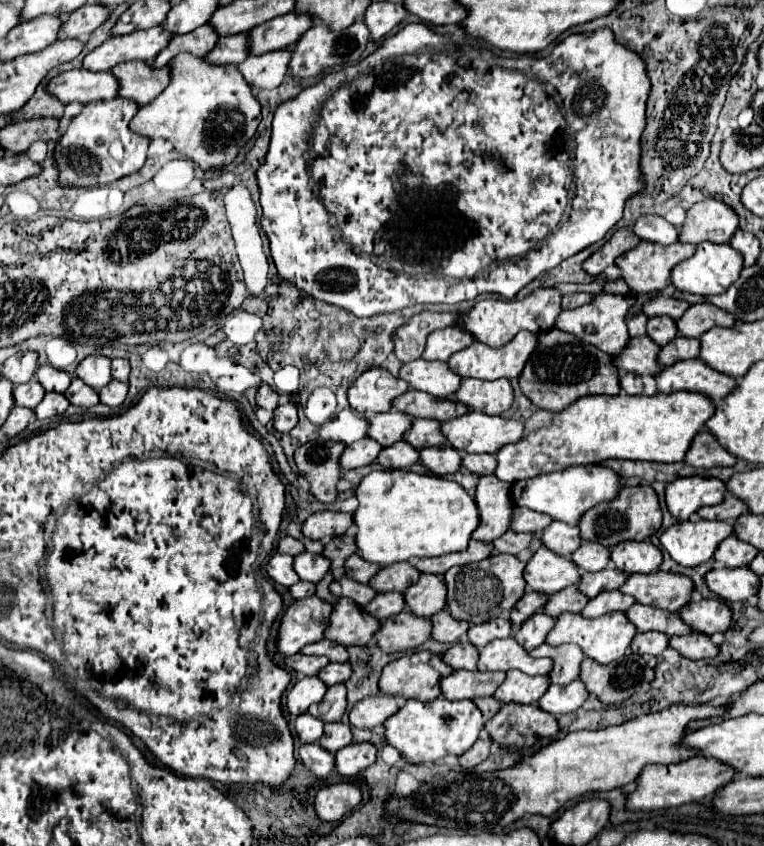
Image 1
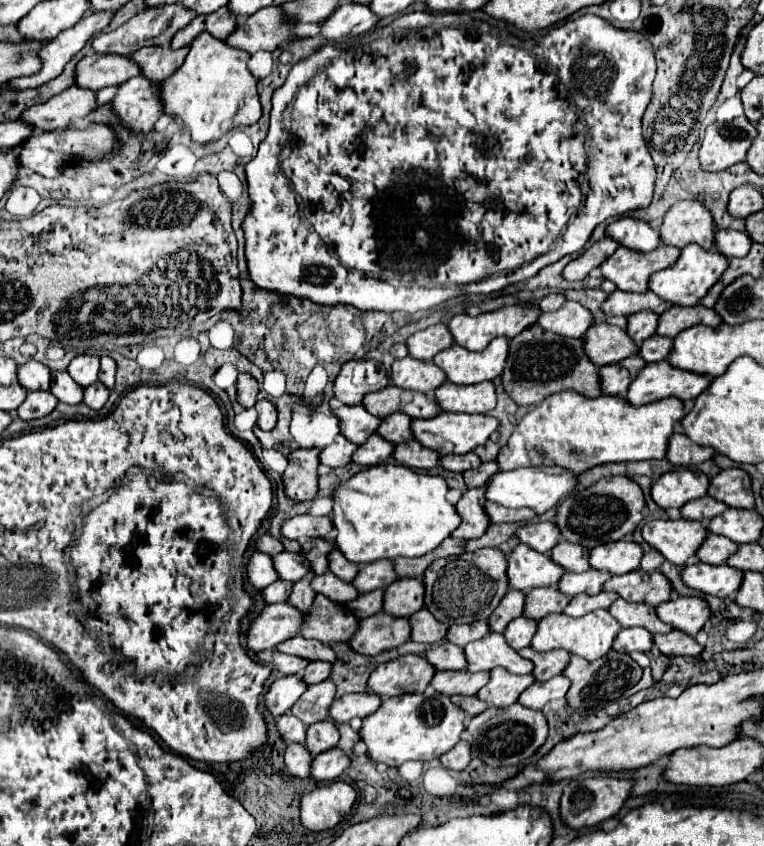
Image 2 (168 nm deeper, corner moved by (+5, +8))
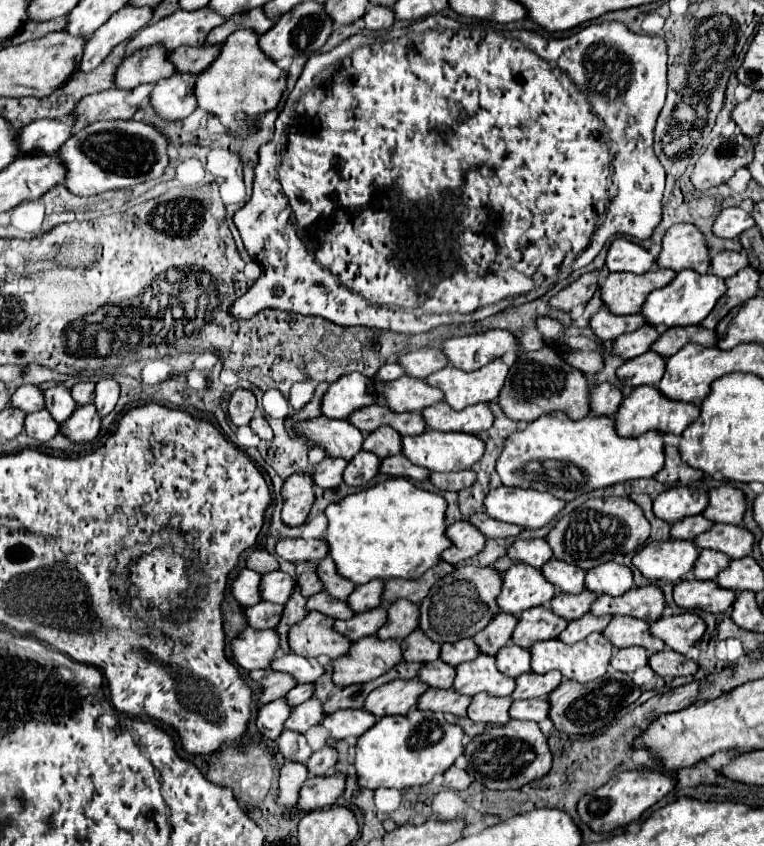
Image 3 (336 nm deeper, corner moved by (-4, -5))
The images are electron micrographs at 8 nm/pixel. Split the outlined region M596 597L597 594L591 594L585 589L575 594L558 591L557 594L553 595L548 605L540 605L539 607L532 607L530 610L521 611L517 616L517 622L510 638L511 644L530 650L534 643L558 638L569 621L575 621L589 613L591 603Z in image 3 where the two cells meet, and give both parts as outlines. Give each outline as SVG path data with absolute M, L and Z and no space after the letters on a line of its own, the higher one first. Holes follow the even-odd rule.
M585 589L575 594L558 591L557 594L553 595L548 605L555 615L569 622L580 619L584 614L589 613L591 603L596 597L597 594L591 594Z
M549 605L521 611L510 638L511 644L530 650L534 643L558 638L568 623L555 615Z

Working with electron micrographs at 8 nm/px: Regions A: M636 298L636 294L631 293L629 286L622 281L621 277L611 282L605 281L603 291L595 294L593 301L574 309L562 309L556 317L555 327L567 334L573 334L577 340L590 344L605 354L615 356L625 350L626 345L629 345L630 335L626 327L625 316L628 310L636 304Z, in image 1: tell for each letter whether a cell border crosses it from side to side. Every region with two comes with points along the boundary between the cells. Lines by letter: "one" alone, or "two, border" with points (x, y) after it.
A: two, border (602, 291), (622, 294), (631, 293)

